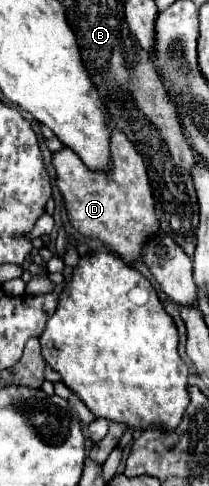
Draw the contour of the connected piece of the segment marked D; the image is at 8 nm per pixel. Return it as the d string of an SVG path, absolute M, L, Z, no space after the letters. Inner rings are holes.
M110 128L110 170L108 172L98 172L98 170L90 170L74 150L70 148L62 148L58 152L52 154L52 166L58 174L58 190L66 202L66 212L70 218L70 224L84 234L86 238L96 238L100 240L106 248L110 248L112 252L118 252L120 258L124 262L134 262L140 258L142 252L142 244L146 242L146 238L150 238L156 230L158 230L158 218L154 214L154 200L152 200L152 192L148 190L148 176L146 176L146 166L142 156L134 150L134 146L128 142L128 138Z

